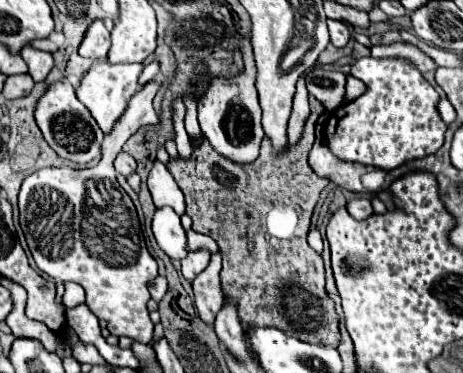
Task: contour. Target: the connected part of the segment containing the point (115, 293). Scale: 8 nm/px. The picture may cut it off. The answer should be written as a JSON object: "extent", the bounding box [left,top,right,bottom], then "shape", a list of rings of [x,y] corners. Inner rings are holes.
{"extent":[19,81,159,343],"shape":[[[149,81],[131,97],[127,111],[103,139],[103,157],[97,167],[79,171],[71,167],[47,167],[29,175],[19,191],[19,223],[37,267],[55,281],[79,283],[87,293],[89,309],[107,321],[109,333],[131,337],[139,343],[149,343],[153,337],[153,323],[147,311],[147,301],[151,299],[147,285],[159,275],[159,267],[147,251],[133,201],[127,193],[123,199],[107,183],[117,183],[113,161],[123,143],[141,125],[159,125],[159,117],[151,105],[159,89],[159,81]]]}

